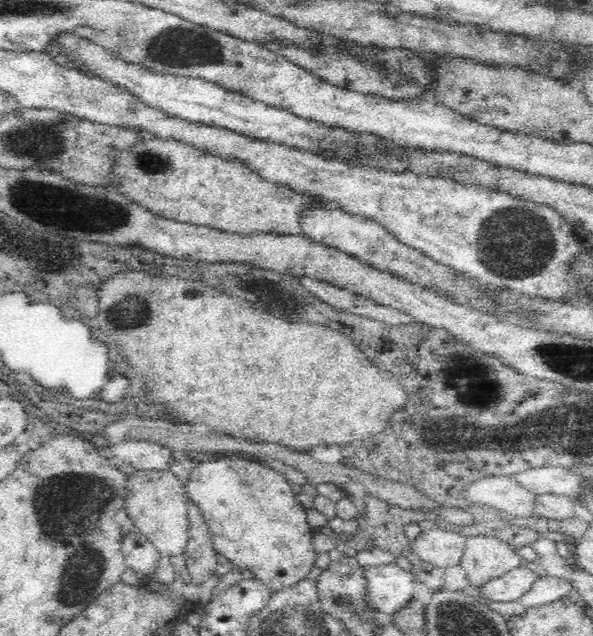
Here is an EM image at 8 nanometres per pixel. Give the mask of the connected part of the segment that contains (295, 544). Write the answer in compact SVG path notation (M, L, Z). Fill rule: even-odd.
M244 458L204 461L191 469L185 487L187 497L199 504L202 509L217 552L223 554L238 568L248 572L251 577L263 582L271 591L290 588L304 580L306 574L314 568L318 552L312 543L312 534L316 530L308 524L306 510L290 489L290 483L286 481L284 472L274 471L267 465L247 461Z

